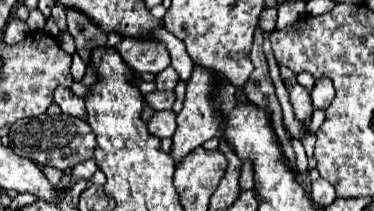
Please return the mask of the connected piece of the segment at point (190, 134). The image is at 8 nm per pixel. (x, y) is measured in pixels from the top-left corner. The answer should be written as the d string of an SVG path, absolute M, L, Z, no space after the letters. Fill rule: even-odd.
M196 66L190 80L186 82L186 96L184 96L184 108L178 112L176 116L176 132L172 136L172 150L170 156L174 160L174 164L180 164L180 160L184 160L188 156L188 152L192 152L194 148L202 146L206 140L210 140L212 136L218 136L218 128L216 126L216 116L212 116L212 104L208 104L208 84L212 82L212 70L204 68L204 66Z

